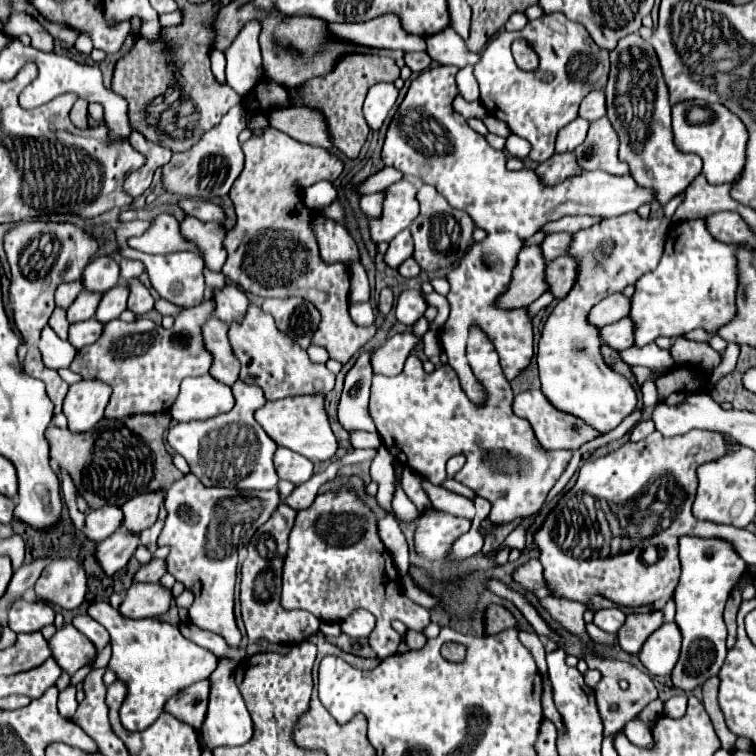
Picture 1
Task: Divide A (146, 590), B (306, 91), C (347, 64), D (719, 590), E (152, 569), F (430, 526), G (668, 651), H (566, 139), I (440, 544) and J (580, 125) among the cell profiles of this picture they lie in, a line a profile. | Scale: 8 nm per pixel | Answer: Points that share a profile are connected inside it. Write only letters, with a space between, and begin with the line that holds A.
A
B C
D
E
F I
G
H J

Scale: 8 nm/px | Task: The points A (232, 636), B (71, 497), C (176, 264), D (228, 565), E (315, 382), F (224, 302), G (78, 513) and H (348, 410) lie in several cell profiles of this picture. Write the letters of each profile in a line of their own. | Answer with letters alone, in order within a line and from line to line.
A D
B G
C
E
F
H

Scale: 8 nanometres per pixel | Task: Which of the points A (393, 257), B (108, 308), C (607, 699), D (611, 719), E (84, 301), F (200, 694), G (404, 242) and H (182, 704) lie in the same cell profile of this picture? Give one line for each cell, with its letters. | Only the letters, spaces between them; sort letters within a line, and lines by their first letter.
A G
B
C D
E
F H

